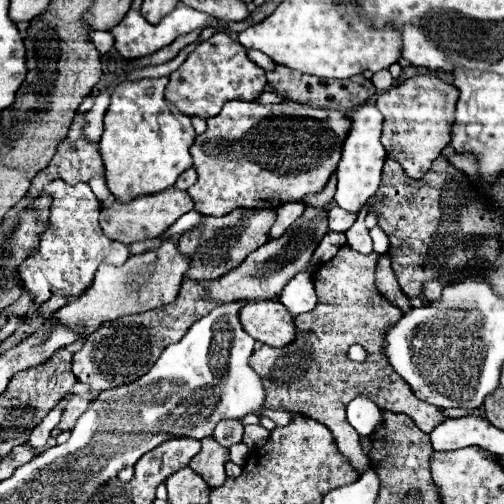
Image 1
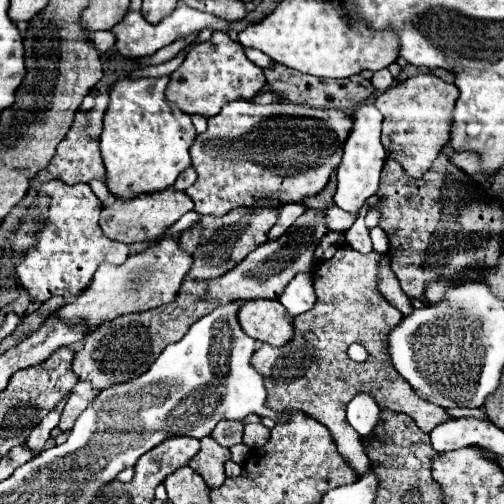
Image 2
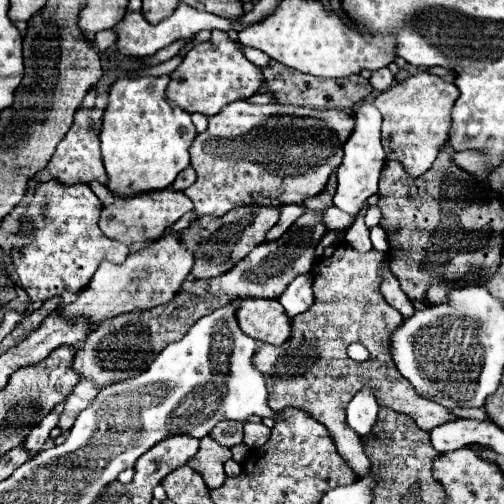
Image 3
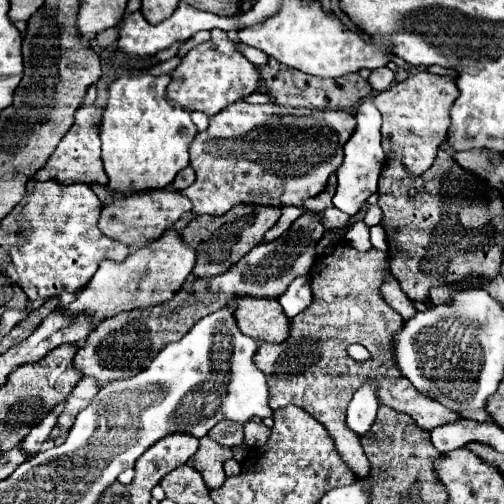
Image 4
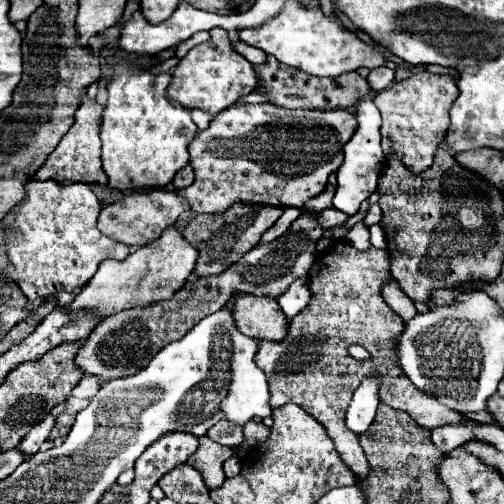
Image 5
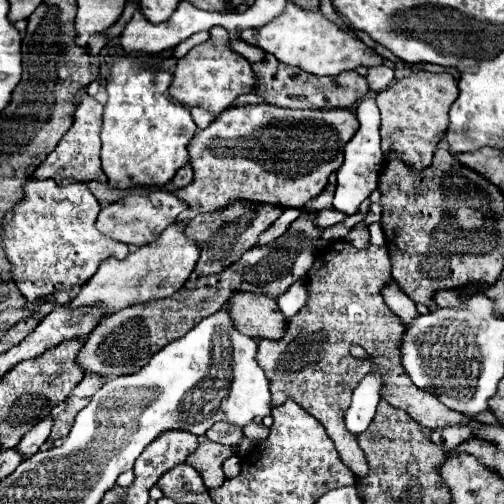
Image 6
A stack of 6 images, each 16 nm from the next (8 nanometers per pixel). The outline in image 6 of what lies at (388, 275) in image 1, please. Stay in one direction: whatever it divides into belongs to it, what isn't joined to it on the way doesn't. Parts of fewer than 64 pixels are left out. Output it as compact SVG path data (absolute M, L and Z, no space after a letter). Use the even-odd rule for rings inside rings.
M392 280L390 284L386 284L382 288L382 296L384 296L384 302L388 304L388 308L402 318L402 324L410 324L412 318L418 316L418 310L416 310L416 304L398 288L398 284Z

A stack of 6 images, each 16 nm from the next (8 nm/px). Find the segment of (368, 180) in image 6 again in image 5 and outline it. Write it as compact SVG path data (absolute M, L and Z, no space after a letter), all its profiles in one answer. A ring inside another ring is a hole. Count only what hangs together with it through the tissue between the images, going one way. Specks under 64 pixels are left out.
M364 98L358 104L356 120L358 120L358 128L356 128L354 136L348 140L348 144L344 146L344 162L336 172L338 174L338 188L336 188L336 196L334 196L334 206L350 216L354 216L360 210L360 204L372 192L376 192L378 176L380 176L380 170L386 160L382 146L380 146L380 112L370 98Z

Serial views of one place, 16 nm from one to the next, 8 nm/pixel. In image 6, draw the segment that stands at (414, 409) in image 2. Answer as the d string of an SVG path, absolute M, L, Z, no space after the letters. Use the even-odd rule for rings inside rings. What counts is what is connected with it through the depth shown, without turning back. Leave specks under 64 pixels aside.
M348 240L332 242L316 254L316 262L308 272L308 304L288 320L284 340L260 340L256 354L260 368L264 368L270 380L272 408L294 400L308 410L308 414L324 424L342 462L358 478L368 474L368 462L364 460L364 452L358 446L356 436L344 428L344 414L350 406L354 388L368 372L372 372L374 366L378 366L384 376L380 390L382 400L408 412L418 424L424 424L430 430L470 422L474 428L482 426L480 422L446 408L430 392L416 388L404 372L398 354L404 324L382 300L382 288L390 280L390 256L386 248L370 246L366 250L356 250ZM354 344L360 344L370 358L354 358L348 350Z

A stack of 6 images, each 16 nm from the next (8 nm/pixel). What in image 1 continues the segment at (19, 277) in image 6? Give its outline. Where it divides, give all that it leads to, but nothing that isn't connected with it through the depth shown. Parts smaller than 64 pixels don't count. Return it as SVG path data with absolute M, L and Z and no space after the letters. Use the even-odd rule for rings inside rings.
M54 180L44 186L44 192L52 194L52 208L50 208L50 228L42 234L38 248L24 260L20 268L24 288L34 294L38 304L44 304L54 294L62 296L80 296L84 290L90 288L94 274L102 262L120 266L128 258L126 244L110 240L100 224L100 202L90 190L88 184L70 186L64 180Z

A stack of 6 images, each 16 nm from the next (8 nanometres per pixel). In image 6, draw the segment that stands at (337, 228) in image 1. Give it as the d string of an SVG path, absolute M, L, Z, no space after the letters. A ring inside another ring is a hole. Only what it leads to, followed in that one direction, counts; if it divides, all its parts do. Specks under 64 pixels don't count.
M330 208L330 210L322 210L322 212L314 214L314 220L316 220L316 224L320 224L320 228L330 228L330 226L336 226L336 224L344 222L346 214Z

